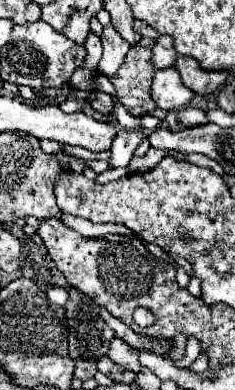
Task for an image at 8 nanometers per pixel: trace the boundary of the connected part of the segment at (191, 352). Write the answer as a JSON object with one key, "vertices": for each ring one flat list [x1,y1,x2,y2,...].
{"vertices":[[189,337,186,344,186,353,183,359,176,361,176,365,181,368,189,367,201,353,199,341,194,337]]}

